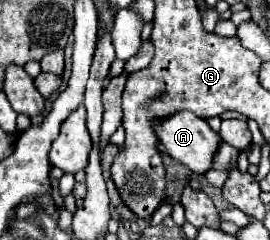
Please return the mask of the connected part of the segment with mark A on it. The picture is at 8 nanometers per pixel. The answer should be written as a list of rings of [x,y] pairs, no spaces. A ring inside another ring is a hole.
[[[177,111],[167,117],[151,119],[151,127],[159,139],[161,151],[171,155],[175,161],[189,167],[193,173],[207,173],[213,163],[213,151],[217,151],[217,133],[207,125],[205,119],[189,113],[189,111]]]

